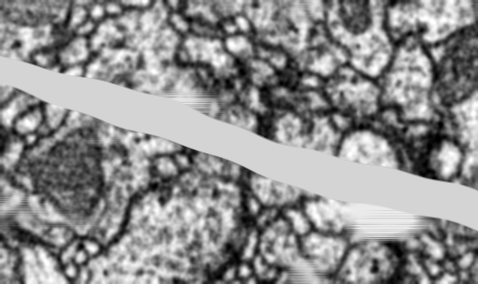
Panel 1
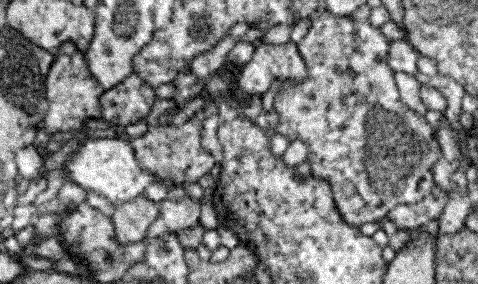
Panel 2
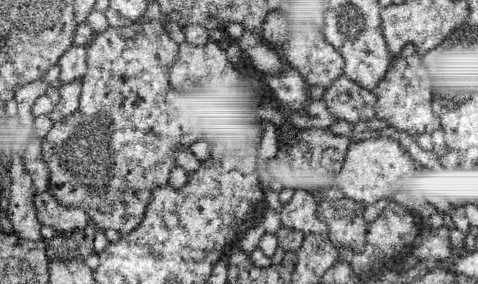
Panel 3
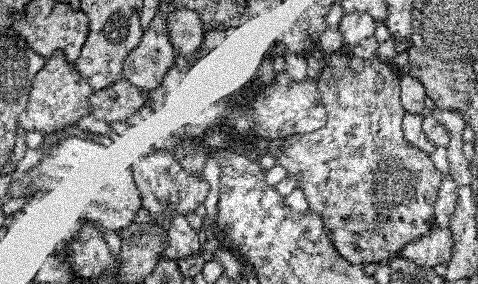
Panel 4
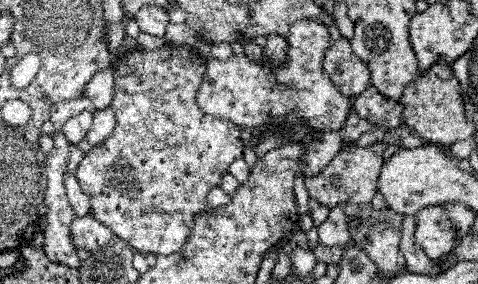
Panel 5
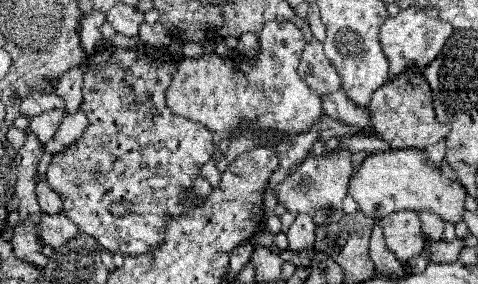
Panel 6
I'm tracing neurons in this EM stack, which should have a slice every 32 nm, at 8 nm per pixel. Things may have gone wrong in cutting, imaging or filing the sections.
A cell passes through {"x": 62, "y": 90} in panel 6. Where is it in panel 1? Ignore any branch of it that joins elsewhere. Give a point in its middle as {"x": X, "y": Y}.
{"x": 76, "y": 54}

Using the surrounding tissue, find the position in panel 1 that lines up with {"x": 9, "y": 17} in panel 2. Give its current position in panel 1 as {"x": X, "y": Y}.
{"x": 470, "y": 14}

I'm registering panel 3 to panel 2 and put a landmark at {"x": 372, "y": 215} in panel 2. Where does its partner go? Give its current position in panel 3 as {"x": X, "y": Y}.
{"x": 108, "y": 219}

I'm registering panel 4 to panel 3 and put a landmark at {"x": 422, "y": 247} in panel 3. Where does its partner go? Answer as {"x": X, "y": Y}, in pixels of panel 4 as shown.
{"x": 63, "y": 274}

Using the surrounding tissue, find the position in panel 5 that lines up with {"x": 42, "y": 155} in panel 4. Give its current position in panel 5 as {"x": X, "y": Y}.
{"x": 453, "y": 163}

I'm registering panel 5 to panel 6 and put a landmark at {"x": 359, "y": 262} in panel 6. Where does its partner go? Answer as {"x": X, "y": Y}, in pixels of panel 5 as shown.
{"x": 391, "y": 259}

